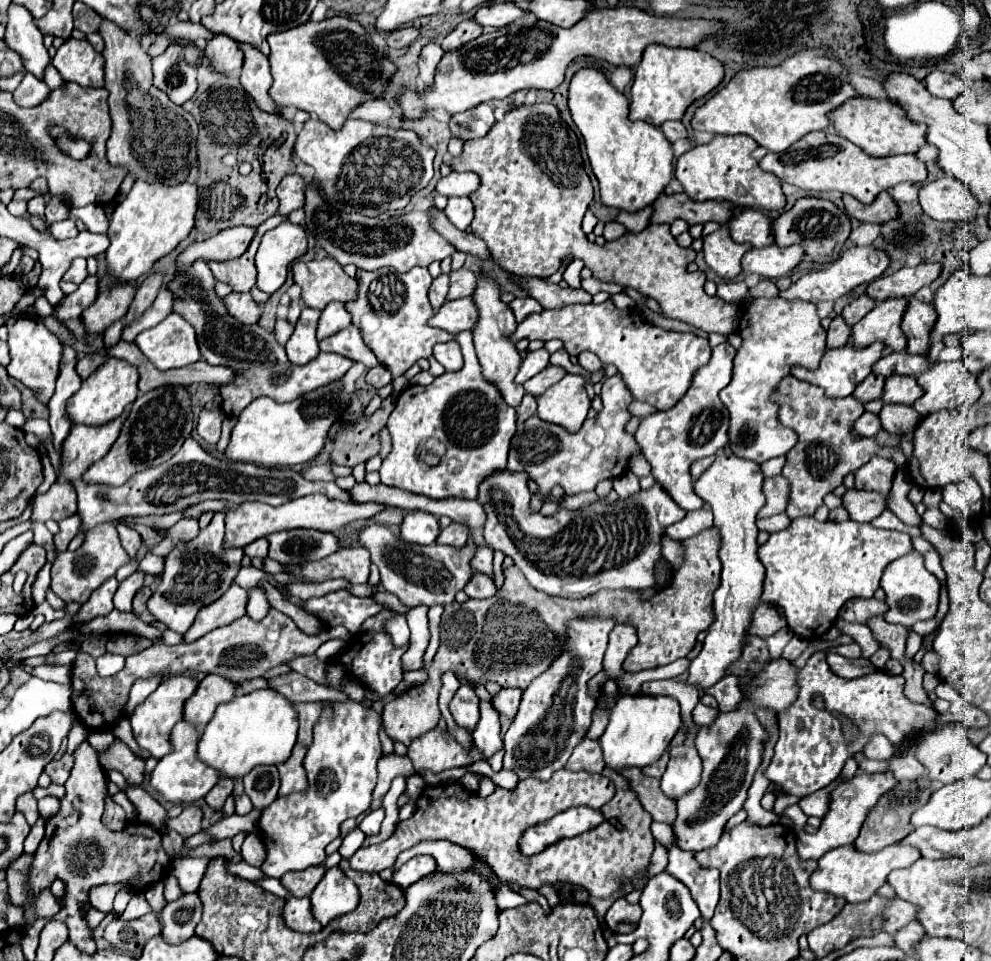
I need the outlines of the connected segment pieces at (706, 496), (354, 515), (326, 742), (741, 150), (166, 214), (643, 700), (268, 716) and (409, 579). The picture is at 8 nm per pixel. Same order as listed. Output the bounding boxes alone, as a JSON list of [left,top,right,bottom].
[[688,448,766,690],[224,494,384,548],[258,702,382,878],[676,134,786,210],[106,180,196,282],[600,696,680,770],[198,688,298,778],[360,524,474,608]]

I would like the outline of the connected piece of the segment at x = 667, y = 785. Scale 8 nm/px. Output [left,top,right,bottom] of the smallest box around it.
[662,744,702,800]

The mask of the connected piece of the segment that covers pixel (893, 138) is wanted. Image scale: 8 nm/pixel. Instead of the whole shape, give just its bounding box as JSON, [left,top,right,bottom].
[830,96,926,156]

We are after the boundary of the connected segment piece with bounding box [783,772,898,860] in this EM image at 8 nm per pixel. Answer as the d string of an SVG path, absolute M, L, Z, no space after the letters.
M880 772L880 774L858 774L854 778L843 782L832 792L832 804L830 804L830 812L824 816L820 828L816 834L808 834L803 830L804 825L808 820L798 804L788 807L783 816L790 818L794 825L793 831L796 834L796 848L798 856L802 860L818 860L820 856L824 856L826 852L838 848L838 846L848 846L854 844L854 840L858 838L860 826L864 824L868 812L878 804L878 800L892 790L898 784L896 776L892 772Z

